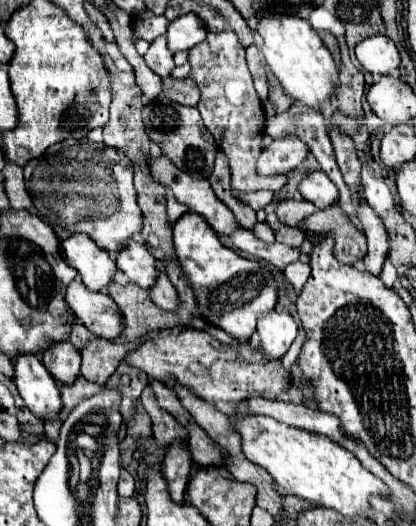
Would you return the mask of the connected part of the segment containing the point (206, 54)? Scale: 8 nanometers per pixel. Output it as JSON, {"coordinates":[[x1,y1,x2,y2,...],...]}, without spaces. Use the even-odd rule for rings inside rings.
{"coordinates":[[233,31,207,33,205,41,189,49,189,77,197,83,201,99,197,109,209,133,215,137,217,147,227,155,231,167,231,187,241,193,269,189,281,191,287,183,287,175,257,175,257,155,263,151,263,125,265,113,261,99,253,87,251,73,245,61,245,47,239,43]]}

